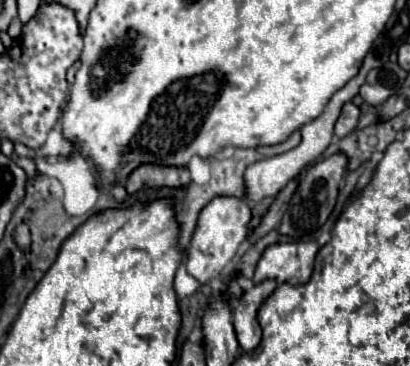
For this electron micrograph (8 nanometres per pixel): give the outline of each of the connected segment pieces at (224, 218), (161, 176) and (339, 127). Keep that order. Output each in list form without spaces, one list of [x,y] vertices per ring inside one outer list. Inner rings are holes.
[[[216,197],[212,199],[200,213],[198,227],[192,235],[192,243],[186,251],[186,271],[200,283],[206,283],[208,279],[220,277],[226,267],[236,257],[240,245],[246,241],[248,235],[248,223],[250,223],[250,205],[244,199],[234,197]]]
[[[140,165],[126,181],[126,191],[136,193],[144,185],[150,187],[182,187],[190,181],[188,167],[184,169],[160,169],[160,165]]]
[[[346,103],[344,109],[342,109],[342,115],[340,115],[340,119],[334,127],[336,137],[346,137],[348,133],[352,133],[356,129],[358,117],[360,117],[360,109],[354,103]]]

